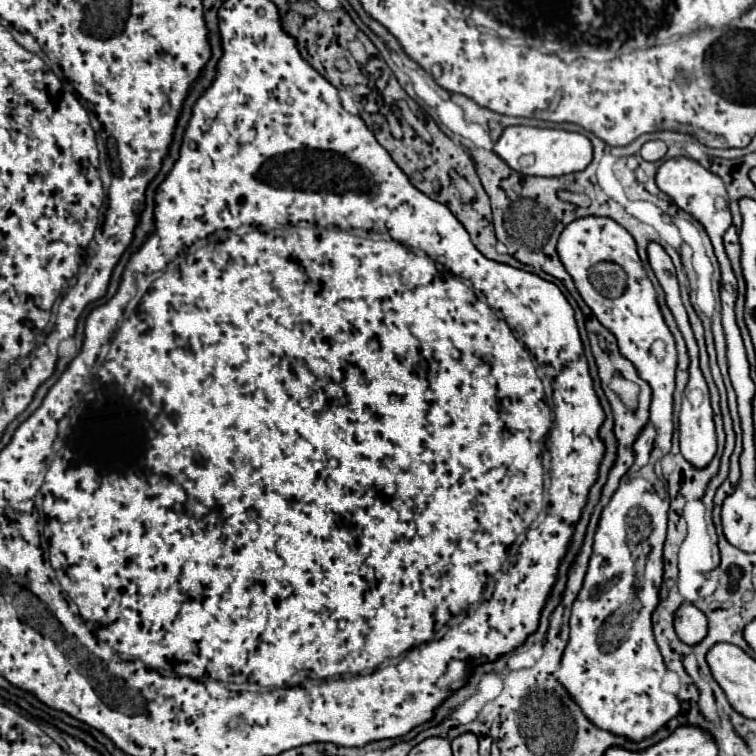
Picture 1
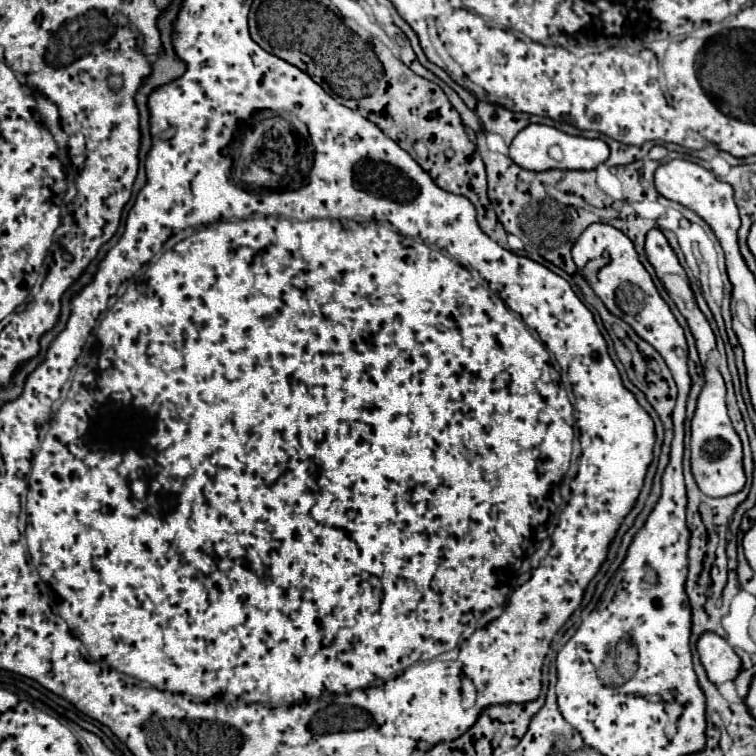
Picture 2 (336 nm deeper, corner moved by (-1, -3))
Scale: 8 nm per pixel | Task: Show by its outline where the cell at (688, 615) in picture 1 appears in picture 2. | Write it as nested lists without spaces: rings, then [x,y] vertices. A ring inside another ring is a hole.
[[[705,633],[699,639],[697,651],[701,655],[701,663],[707,671],[707,677],[713,685],[735,681],[741,673],[741,659],[723,637],[715,633]]]

